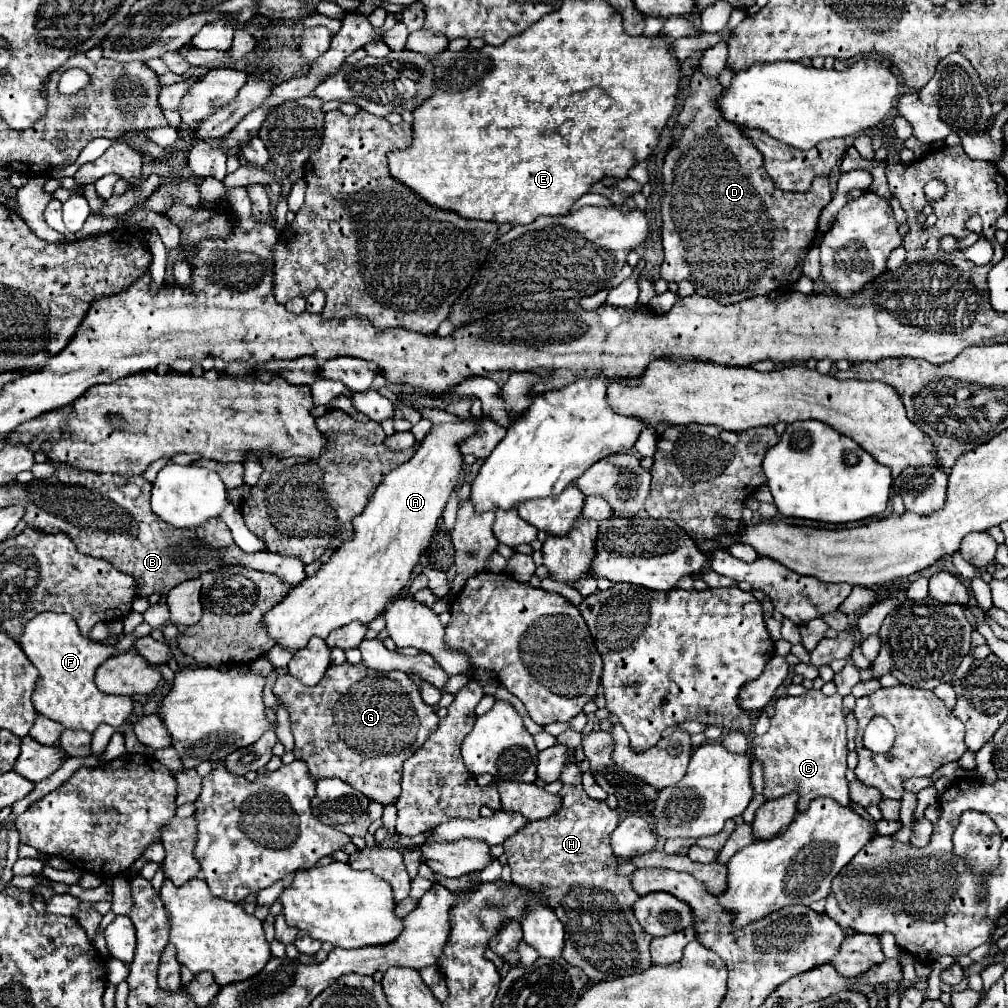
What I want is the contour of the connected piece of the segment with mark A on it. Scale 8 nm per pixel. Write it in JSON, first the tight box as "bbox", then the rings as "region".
{"bbox":[264,418,476,652],"region":[[[470,418],[458,424],[432,426],[416,454],[384,478],[364,512],[354,516],[354,538],[334,550],[330,560],[324,562],[314,576],[294,586],[290,594],[264,616],[264,626],[276,644],[296,652],[304,648],[312,636],[326,638],[334,628],[342,628],[354,620],[370,624],[384,612],[384,606],[408,586],[412,568],[436,534],[438,518],[456,488],[462,468],[458,444],[476,432],[474,422],[476,420]]]}

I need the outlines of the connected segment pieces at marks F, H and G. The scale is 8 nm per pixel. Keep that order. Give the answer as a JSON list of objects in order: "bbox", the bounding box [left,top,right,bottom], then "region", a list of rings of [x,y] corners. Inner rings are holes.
[{"bbox":[20,612,132,732],"region":[[[42,612],[30,620],[20,638],[20,646],[40,672],[32,702],[42,716],[60,722],[64,728],[82,728],[86,732],[94,732],[98,724],[120,728],[128,722],[132,714],[132,698],[102,694],[94,684],[96,668],[116,654],[114,646],[104,646],[80,636],[74,618],[56,612]]]},{"bbox":[504,760,652,980],"region":[[[576,760],[566,764],[560,780],[564,782],[564,788],[560,790],[562,808],[558,810],[558,814],[528,823],[504,842],[504,854],[511,868],[512,880],[516,886],[524,886],[530,892],[544,894],[554,908],[560,906],[560,920],[566,928],[566,948],[562,950],[562,958],[566,958],[566,962],[570,962],[572,966],[582,968],[590,980],[612,980],[618,976],[644,972],[652,966],[648,950],[652,936],[642,930],[632,914],[632,904],[640,896],[632,888],[630,878],[618,874],[618,858],[608,842],[612,830],[618,826],[620,816],[616,810],[610,810],[606,802],[588,798],[588,794],[582,790],[582,770],[578,768]]]},{"bbox":[272,662,438,806],"region":[[[364,662],[330,664],[316,686],[306,686],[284,674],[278,676],[272,692],[290,714],[294,756],[306,762],[312,778],[336,776],[384,806],[394,804],[400,796],[404,760],[438,726],[434,708],[424,704],[418,686],[404,672],[374,672]]]}]

